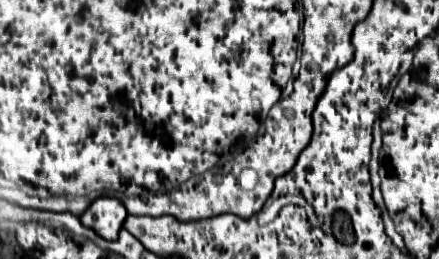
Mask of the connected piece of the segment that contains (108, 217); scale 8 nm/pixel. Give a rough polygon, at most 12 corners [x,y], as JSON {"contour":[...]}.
{"contour":[[100,197],[80,215],[86,227],[116,241],[128,211]]}

